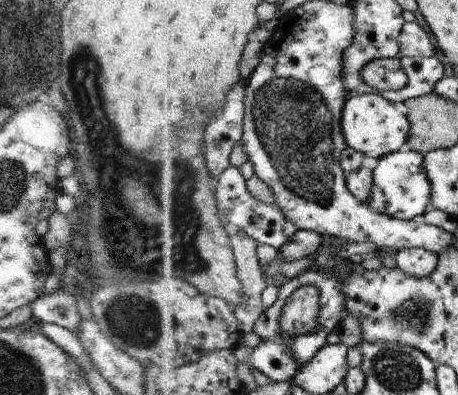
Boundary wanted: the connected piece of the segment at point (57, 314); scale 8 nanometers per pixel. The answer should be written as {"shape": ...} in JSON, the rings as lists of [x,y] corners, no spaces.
{"shape":[[[66,290],[43,293],[30,304],[33,315],[42,323],[59,325],[78,335],[82,317],[78,313],[77,299]]]}

